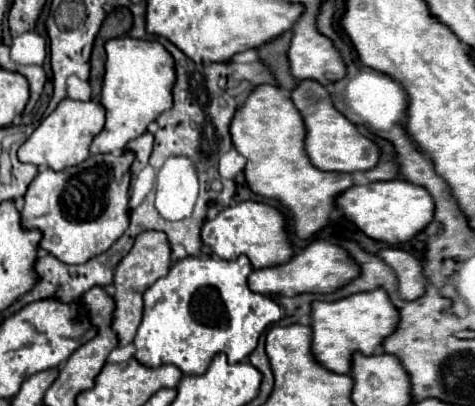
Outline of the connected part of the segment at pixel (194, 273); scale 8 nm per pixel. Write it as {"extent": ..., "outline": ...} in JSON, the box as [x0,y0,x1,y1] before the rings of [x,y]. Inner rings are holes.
{"extent":[135,256,283,376],"outline":[[[187,256],[185,260],[173,262],[169,274],[159,278],[151,288],[143,294],[143,320],[135,334],[135,358],[139,364],[157,368],[163,364],[177,366],[185,376],[201,376],[207,372],[215,354],[227,354],[231,364],[243,362],[257,346],[263,330],[273,326],[273,322],[281,320],[283,310],[265,294],[255,294],[247,288],[247,276],[251,274],[251,264],[247,256],[239,256],[235,262],[227,262],[215,256]]]}

